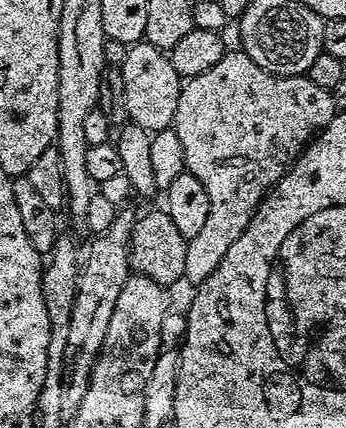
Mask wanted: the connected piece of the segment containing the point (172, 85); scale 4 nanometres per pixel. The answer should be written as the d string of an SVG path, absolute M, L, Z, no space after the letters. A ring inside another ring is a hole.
M137 43L128 46L128 54L119 65L119 69L125 92L127 120L151 134L173 128L182 78L178 75L178 71L174 71L171 56L165 50L153 45Z

